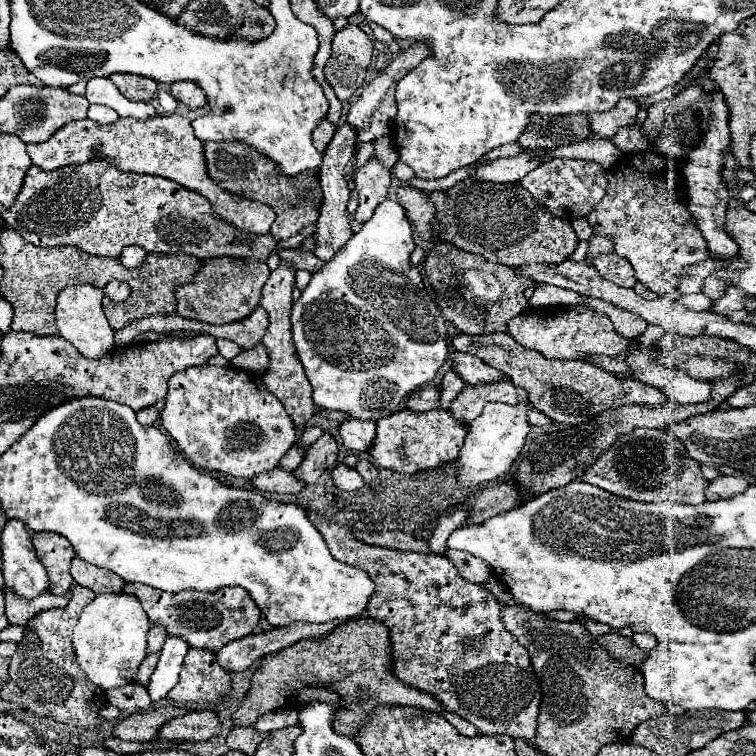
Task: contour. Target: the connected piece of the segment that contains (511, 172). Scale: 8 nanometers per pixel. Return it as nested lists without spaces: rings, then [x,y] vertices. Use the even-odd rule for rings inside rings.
[[[522,153],[516,157],[500,157],[476,165],[472,177],[480,181],[492,181],[492,183],[518,183],[532,169],[536,169],[538,163],[540,161],[530,153]]]

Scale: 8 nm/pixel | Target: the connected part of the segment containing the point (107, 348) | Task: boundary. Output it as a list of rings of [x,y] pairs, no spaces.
[[[76,285],[62,289],[57,297],[55,308],[56,325],[60,337],[70,341],[86,359],[104,357],[114,349],[114,331],[108,325],[104,311],[102,311],[102,289],[92,285]]]

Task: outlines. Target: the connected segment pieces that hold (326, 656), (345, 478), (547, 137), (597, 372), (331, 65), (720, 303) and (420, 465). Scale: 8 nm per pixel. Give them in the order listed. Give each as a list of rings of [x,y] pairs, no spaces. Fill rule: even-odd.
[[[360,619],[346,621],[332,629],[324,637],[302,639],[278,653],[266,655],[262,665],[254,671],[250,689],[232,715],[234,725],[254,725],[258,717],[276,709],[300,709],[304,703],[322,701],[336,707],[336,729],[342,735],[352,737],[362,723],[368,721],[370,711],[376,705],[412,705],[442,715],[462,735],[480,735],[470,721],[458,717],[440,707],[440,703],[406,683],[392,673],[392,643],[388,629],[382,621]],[[360,693],[360,701],[358,701]]]
[[[340,463],[340,465],[336,465],[332,469],[332,483],[340,491],[356,491],[356,489],[360,489],[364,485],[358,471],[346,467],[344,463]]]
[[[534,115],[528,129],[518,139],[524,149],[556,149],[592,137],[588,115]]]
[[[494,333],[494,335],[480,335],[480,337],[470,337],[470,335],[456,335],[452,341],[456,351],[470,353],[490,367],[502,371],[508,381],[512,381],[516,387],[524,389],[528,395],[528,401],[532,403],[534,409],[544,413],[556,423],[564,425],[578,425],[578,421],[586,421],[586,417],[596,417],[602,411],[610,407],[620,407],[620,405],[662,405],[666,403],[666,397],[660,389],[646,385],[636,379],[622,379],[616,377],[588,361],[550,361],[546,357],[540,357],[540,353],[524,349],[522,345],[514,343],[506,333]]]
[[[346,25],[334,35],[332,55],[326,61],[324,77],[342,103],[350,101],[362,87],[372,49],[372,39],[358,29],[358,25]]]
[[[730,287],[722,299],[714,301],[712,311],[728,317],[730,321],[746,321],[748,313],[744,311],[744,301],[746,293],[742,293],[742,289],[738,291],[738,287]]]
[[[402,409],[376,423],[374,445],[370,445],[368,453],[378,467],[398,473],[416,473],[424,469],[434,469],[442,463],[456,459],[464,445],[464,437],[466,427],[458,423],[446,409],[434,409],[426,413]]]

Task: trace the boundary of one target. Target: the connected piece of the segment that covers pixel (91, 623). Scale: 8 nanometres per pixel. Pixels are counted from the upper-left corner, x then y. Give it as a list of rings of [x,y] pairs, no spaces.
[[[126,593],[98,595],[84,607],[78,625],[74,627],[72,643],[78,665],[84,669],[88,679],[102,689],[114,689],[132,683],[140,663],[146,657],[148,629],[150,621],[136,597]]]

